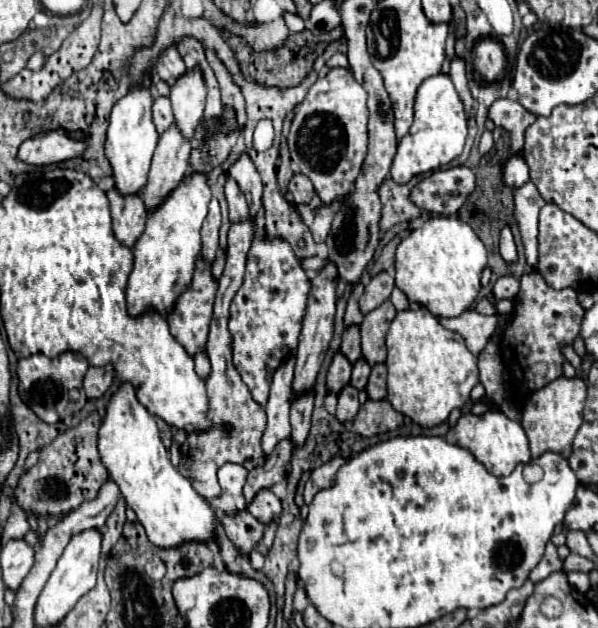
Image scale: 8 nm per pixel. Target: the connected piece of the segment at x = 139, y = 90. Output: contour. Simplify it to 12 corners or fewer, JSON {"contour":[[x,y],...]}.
{"contour":[[151,87],[111,109],[105,155],[115,187],[147,183],[159,133]]}

